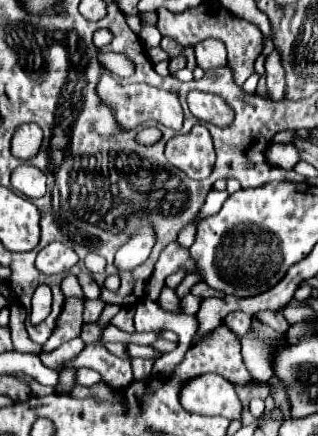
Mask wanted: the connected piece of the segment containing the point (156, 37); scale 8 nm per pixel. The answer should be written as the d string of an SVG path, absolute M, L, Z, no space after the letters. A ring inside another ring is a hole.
M143 25L139 39L141 39L143 47L147 47L147 51L149 51L161 43L161 33L153 25Z

